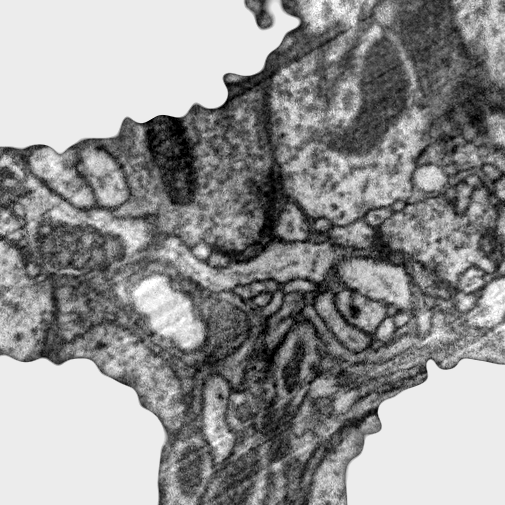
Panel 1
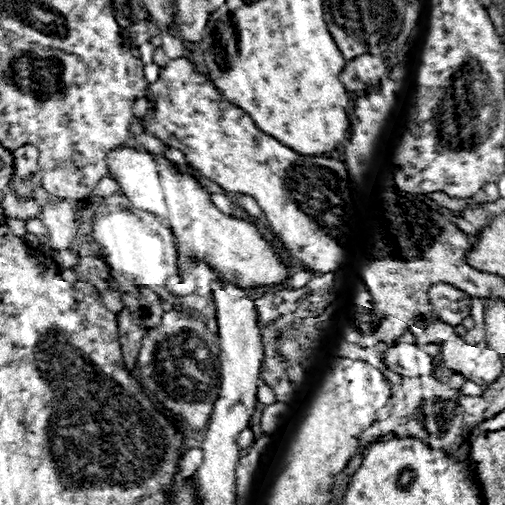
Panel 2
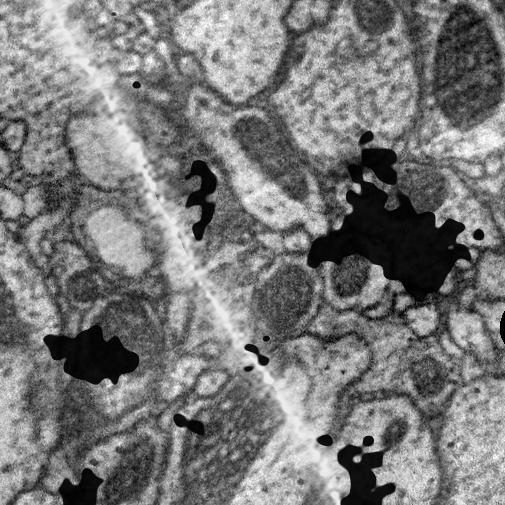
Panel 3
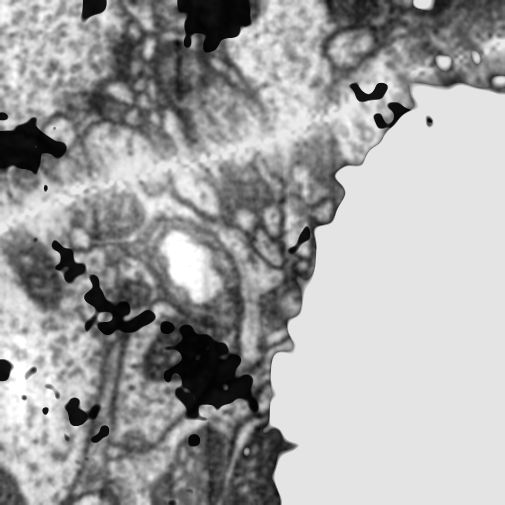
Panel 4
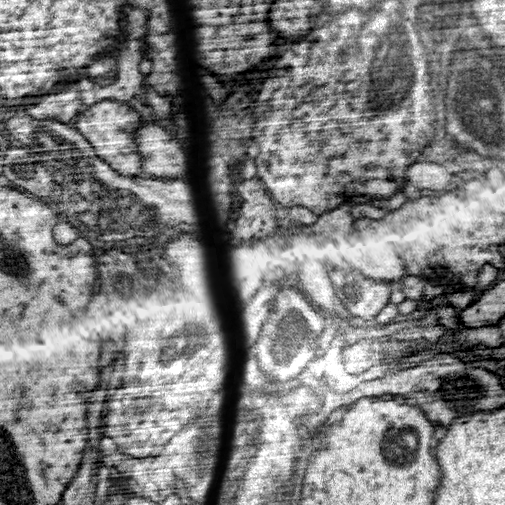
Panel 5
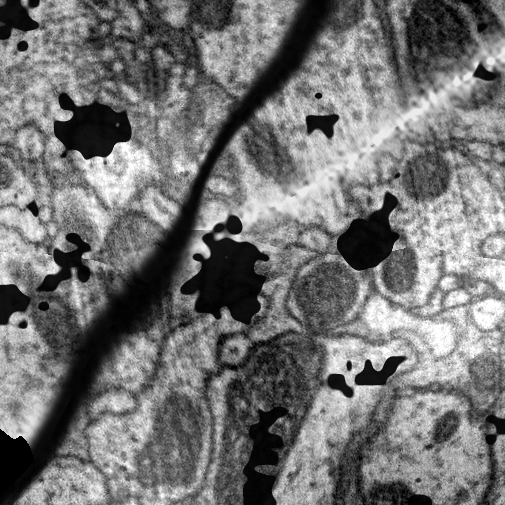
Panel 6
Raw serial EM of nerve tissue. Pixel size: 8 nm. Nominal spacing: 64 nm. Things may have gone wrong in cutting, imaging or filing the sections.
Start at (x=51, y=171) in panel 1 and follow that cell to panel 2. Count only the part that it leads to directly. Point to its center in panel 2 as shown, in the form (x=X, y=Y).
(x=157, y=187)

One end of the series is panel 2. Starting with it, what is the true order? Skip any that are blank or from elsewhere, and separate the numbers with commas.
2, 3, 6, 4, 5, 1

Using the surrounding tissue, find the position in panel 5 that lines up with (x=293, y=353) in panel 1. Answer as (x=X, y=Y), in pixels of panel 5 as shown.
(x=284, y=333)

